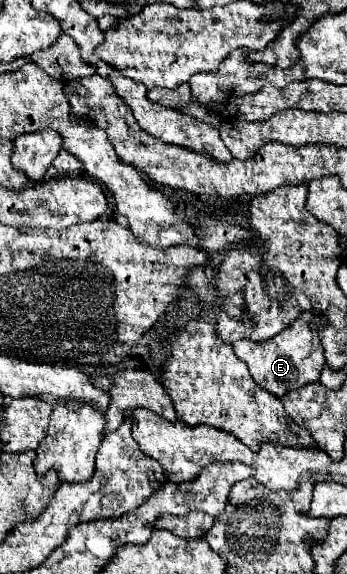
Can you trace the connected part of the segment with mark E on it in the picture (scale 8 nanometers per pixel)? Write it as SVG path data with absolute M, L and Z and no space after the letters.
M301 316L291 328L283 330L279 336L275 336L275 340L269 340L267 344L257 344L251 340L237 340L233 344L235 354L249 364L249 372L255 384L271 392L275 398L283 398L287 390L297 390L319 380L319 374L325 366L325 356L319 336L315 336L315 332L307 328L309 322L313 322L313 316Z

